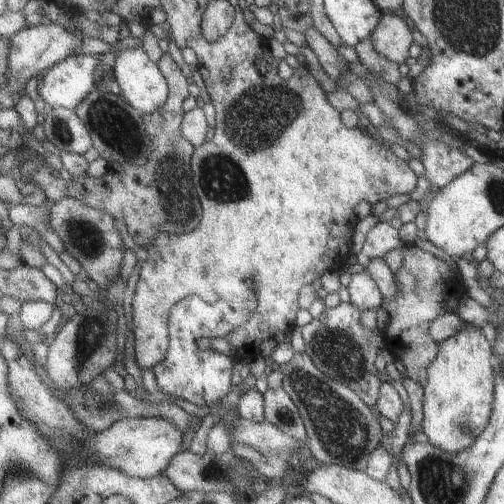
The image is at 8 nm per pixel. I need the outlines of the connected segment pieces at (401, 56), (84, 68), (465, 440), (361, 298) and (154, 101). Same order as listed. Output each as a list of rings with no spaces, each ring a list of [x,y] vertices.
[[[387,12],[371,40],[378,53],[401,65],[411,56],[416,38],[401,12]]]
[[[98,54],[72,55],[62,60],[48,74],[40,86],[35,86],[46,100],[48,108],[65,107],[75,110],[98,87],[96,67]]]
[[[466,321],[455,336],[441,344],[439,357],[429,371],[425,387],[425,432],[444,451],[460,453],[471,447],[494,414],[494,348],[481,329]]]
[[[367,270],[355,274],[349,284],[351,302],[362,311],[376,311],[385,304],[385,295]]]
[[[142,47],[126,48],[115,55],[114,75],[123,89],[125,100],[143,114],[154,113],[163,108],[171,99],[171,86],[159,64],[156,64]]]

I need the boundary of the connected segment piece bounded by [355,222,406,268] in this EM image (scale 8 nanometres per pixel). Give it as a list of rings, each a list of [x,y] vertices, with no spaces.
[[[379,222],[369,232],[365,247],[355,259],[368,268],[374,260],[383,259],[388,252],[404,246],[406,243],[396,226],[392,226],[391,222]]]

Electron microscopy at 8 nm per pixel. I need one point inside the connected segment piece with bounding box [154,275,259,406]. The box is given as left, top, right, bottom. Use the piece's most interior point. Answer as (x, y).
(203, 377)

